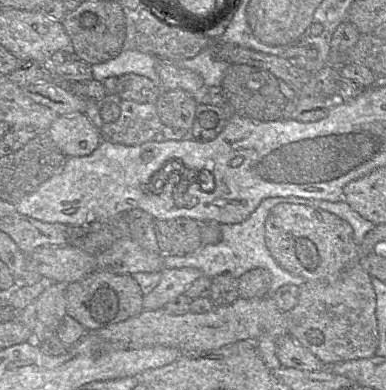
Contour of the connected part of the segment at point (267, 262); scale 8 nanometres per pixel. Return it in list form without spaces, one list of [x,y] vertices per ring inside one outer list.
[[[294,196],[271,197],[261,201],[255,211],[244,221],[235,224],[220,224],[221,240],[216,244],[203,245],[203,247],[194,254],[186,256],[174,256],[163,254],[164,267],[166,268],[185,268],[191,267],[199,269],[203,275],[213,278],[217,275],[231,275],[238,279],[242,274],[255,268],[263,268],[270,272],[272,282],[268,291],[271,296],[283,285],[295,285],[300,287],[306,280],[296,277],[283,269],[272,257],[265,244],[265,220],[270,210],[280,203],[291,204],[311,204],[321,199],[306,199]]]

